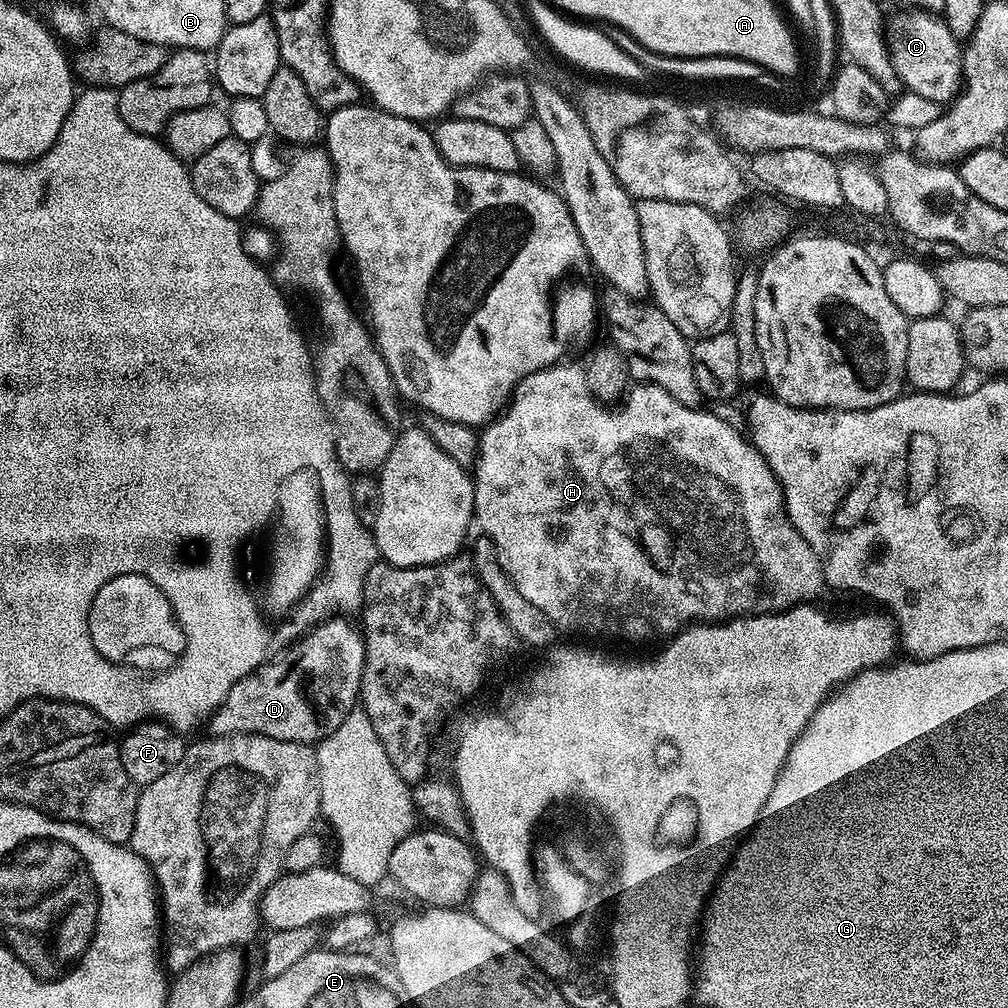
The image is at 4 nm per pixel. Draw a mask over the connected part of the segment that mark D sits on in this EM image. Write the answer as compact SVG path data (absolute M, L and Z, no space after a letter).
M329 618L323 624L308 629L295 644L273 656L246 678L236 679L224 703L207 717L206 727L213 736L233 736L241 732L251 736L265 736L282 742L315 745L334 732L349 711L354 708L360 694L360 674L364 665L364 637L361 629L344 620Z

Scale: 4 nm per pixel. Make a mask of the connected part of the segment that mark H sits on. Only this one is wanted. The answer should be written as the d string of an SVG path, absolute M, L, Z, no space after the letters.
M568 363L553 364L551 368L543 368L522 378L512 391L506 411L497 415L479 433L480 453L476 455L474 469L474 520L477 525L480 523L479 531L494 542L498 562L502 570L506 570L510 582L518 586L522 598L538 606L538 610L542 610L561 633L588 631L596 636L609 636L612 640L618 639L620 632L632 640L640 640L652 631L675 634L693 622L768 616L771 612L785 612L797 604L819 601L816 599L820 591L826 588L820 560L806 538L802 538L800 531L792 525L784 506L784 489L780 487L780 480L745 433L743 436L734 425L727 424L712 412L682 406L670 398L662 386L647 382L637 383L619 406L603 406L592 398L583 367L579 363Z

